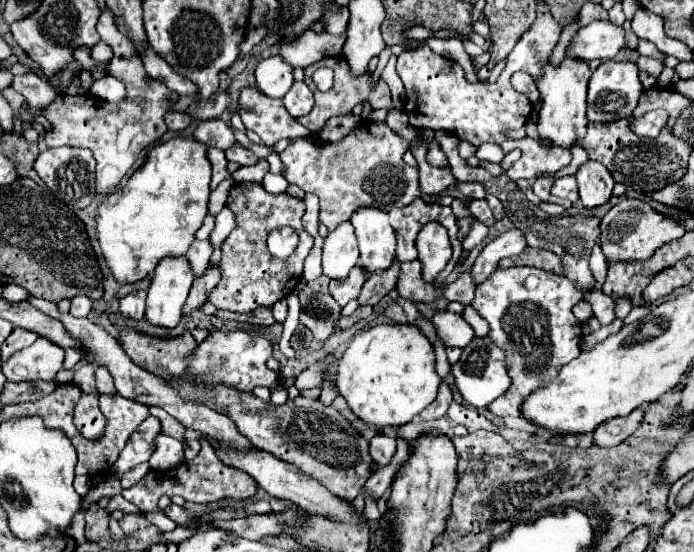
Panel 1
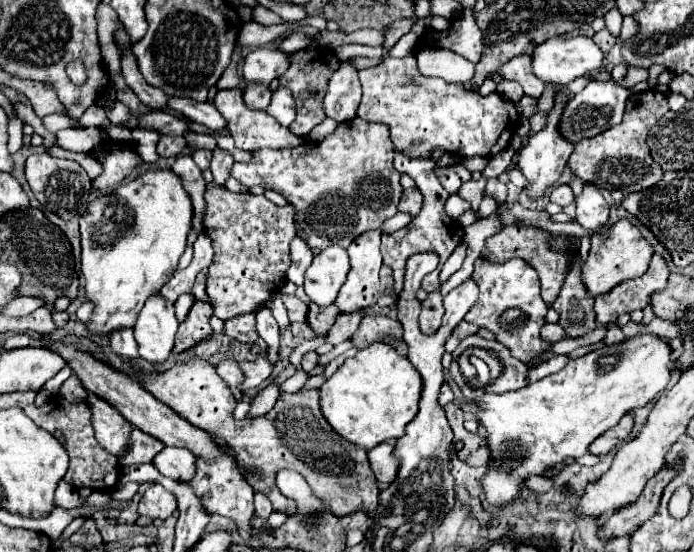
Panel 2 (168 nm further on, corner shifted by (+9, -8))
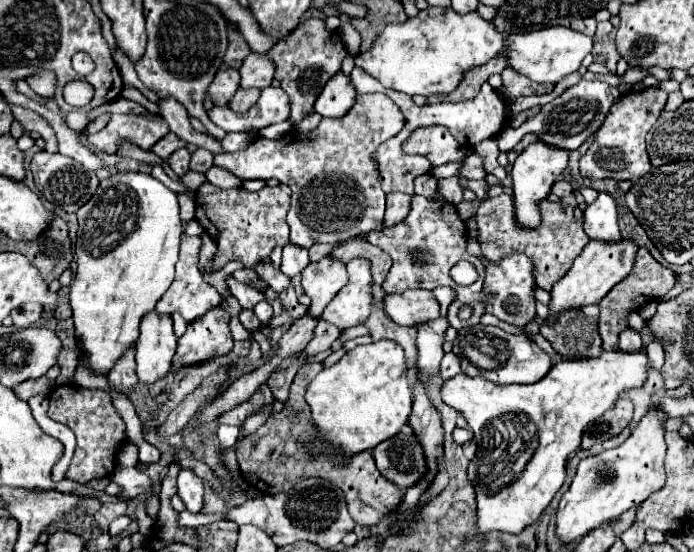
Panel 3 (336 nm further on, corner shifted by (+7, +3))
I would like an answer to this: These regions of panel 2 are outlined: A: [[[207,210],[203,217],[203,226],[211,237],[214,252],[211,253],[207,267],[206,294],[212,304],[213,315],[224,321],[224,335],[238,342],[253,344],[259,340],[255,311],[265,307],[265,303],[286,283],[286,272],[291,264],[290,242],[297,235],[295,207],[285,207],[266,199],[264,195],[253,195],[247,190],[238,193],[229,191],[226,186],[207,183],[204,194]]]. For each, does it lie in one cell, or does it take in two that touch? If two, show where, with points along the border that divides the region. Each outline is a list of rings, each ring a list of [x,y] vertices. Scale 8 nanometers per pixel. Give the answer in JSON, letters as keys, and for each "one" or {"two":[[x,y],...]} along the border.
{"A":{"two":[[254,313],[240,313],[224,321]]}}

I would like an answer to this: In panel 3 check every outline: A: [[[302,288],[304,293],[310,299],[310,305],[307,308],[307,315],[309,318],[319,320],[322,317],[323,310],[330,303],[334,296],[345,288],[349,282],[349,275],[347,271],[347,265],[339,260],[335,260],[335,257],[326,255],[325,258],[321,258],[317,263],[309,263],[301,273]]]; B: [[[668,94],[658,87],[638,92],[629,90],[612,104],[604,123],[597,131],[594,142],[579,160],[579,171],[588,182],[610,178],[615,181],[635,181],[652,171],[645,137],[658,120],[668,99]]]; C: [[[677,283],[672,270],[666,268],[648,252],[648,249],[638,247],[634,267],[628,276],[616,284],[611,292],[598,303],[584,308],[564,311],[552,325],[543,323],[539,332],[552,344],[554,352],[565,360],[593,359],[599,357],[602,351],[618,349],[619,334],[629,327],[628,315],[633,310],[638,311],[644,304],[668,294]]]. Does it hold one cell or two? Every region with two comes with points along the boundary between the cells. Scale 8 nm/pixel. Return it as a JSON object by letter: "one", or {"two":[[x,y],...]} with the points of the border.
{"A":"one","B":"one","C":{"two":[[597,305],[598,333],[601,339],[600,347],[603,350]]}}

